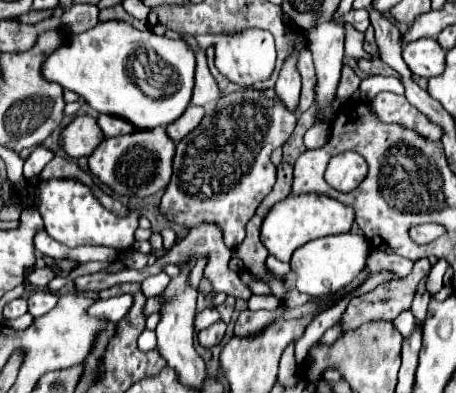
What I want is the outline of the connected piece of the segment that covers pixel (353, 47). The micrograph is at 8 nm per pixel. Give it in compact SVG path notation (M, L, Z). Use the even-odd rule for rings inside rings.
M345 25L346 55L354 59L365 58L370 60L370 56L363 49L364 33L356 31L351 25Z

